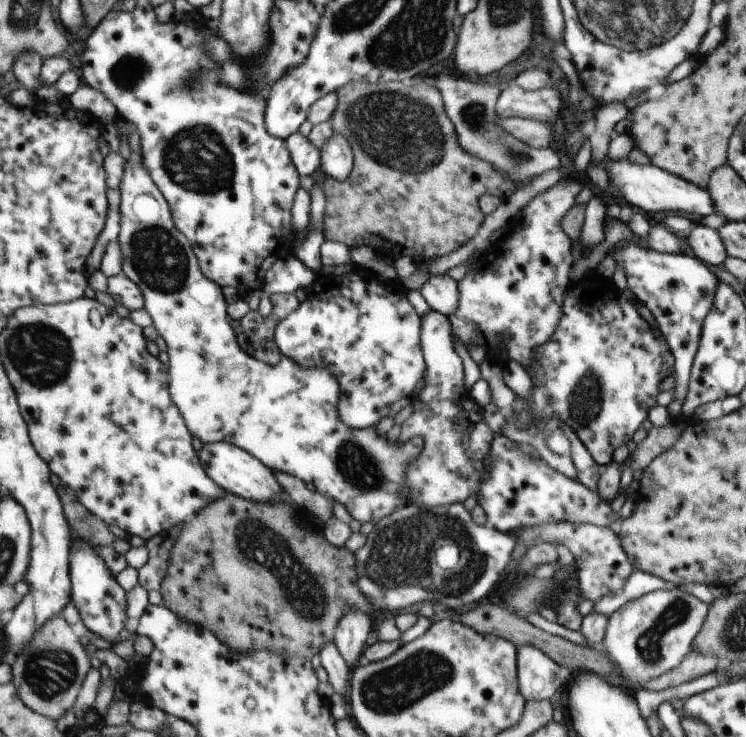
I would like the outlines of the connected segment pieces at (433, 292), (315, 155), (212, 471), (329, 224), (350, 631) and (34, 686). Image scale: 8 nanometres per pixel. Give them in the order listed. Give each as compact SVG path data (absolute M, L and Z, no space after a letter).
M447 273L430 275L420 292L431 310L448 316L460 308L458 282L452 280Z
M302 134L294 135L284 140L292 156L292 160L301 176L311 176L321 166L322 155L318 147L314 147L308 138Z
M227 441L206 443L199 454L207 474L228 493L262 503L282 501L284 488L278 483L277 474L273 468L268 467L260 459L243 450L240 446Z
M367 81L360 82L348 82L340 88L337 93L337 106L330 118L330 122L333 128L333 135L341 135L345 140L348 140L350 149L355 157L354 169L350 174L349 180L344 182L338 182L332 177L327 177L324 182L322 191L326 198L326 211L323 221L324 238L327 241L333 241L346 244L348 247L361 247L366 246L372 248L374 252L380 256L393 257L397 253L409 252L416 260L422 259L436 259L444 255L449 255L451 252L457 251L460 247L464 246L470 238L478 233L478 228L482 227L482 220L484 220L484 214L482 214L480 208L480 199L486 193L495 195L496 197L502 197L503 199L512 196L516 192L518 186L526 184L528 181L522 182L522 184L514 183L513 179L509 178L509 175L498 172L496 167L492 167L488 162L484 163L479 159L476 159L470 152L462 148L457 135L455 124L452 122L446 112L444 112L445 104L442 104L443 96L440 96L440 92L424 82L374 82Z
M353 609L342 618L341 626L338 626L336 641L333 643L347 666L353 670L359 666L365 648L371 643L372 618L368 613Z
M63 614L59 615L50 620L34 638L33 644L19 655L16 664L13 666L12 682L19 688L21 697L24 698L24 703L29 708L32 708L37 714L58 721L76 706L76 700L78 700L80 690L84 686L84 680L88 678L90 670L93 670L92 662L90 662L91 655L91 649L82 646L80 636L76 634L76 630L72 628Z

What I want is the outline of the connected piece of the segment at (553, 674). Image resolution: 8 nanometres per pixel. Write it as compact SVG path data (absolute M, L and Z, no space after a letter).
M522 646L517 662L518 686L525 702L550 700L571 673L538 647Z

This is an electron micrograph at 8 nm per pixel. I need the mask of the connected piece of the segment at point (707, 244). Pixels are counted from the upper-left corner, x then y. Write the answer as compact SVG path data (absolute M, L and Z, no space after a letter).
M699 224L686 237L694 256L702 263L720 266L728 257L718 230Z

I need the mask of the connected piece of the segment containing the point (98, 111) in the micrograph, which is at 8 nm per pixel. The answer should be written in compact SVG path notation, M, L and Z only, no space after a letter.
M91 85L82 86L78 92L67 97L68 102L80 110L80 112L89 112L95 118L98 118L105 126L115 121L117 115L116 106L109 100L104 93L94 89Z

